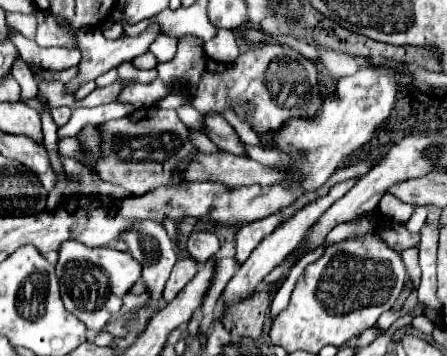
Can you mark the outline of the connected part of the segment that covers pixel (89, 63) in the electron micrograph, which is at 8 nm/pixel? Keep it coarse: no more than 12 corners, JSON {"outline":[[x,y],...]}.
{"outline":[[97,26],[59,28],[71,32],[83,54],[79,74],[67,84],[95,80],[125,60],[145,54],[159,30],[137,38],[107,40]]}

